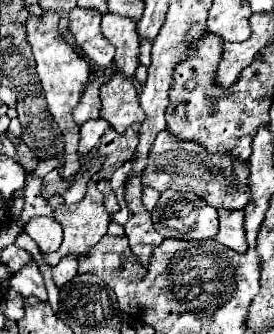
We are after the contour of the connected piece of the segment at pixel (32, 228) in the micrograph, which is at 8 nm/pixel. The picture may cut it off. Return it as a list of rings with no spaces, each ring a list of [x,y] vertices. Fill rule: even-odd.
[[[33,217],[25,225],[25,233],[39,245],[43,253],[57,251],[63,239],[61,225],[51,217]]]

